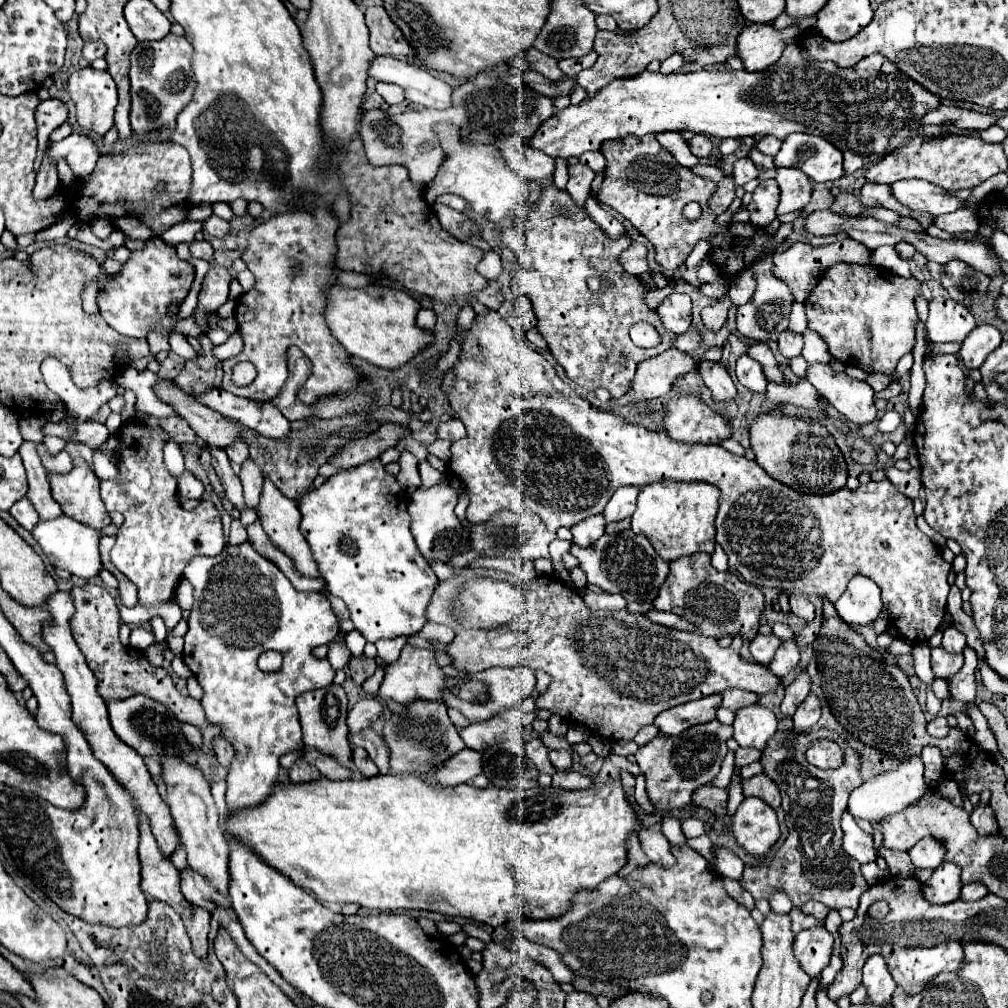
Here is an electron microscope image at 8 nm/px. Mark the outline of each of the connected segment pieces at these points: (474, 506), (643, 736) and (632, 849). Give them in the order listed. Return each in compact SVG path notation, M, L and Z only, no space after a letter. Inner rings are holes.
M495 311L475 317L453 371L457 379L449 395L449 405L463 421L467 435L451 445L449 469L467 489L467 519L471 523L485 523L497 513L497 489L499 497L505 493L505 503L509 503L507 495L511 487L517 487L525 507L539 515L549 531L557 531L559 527L573 527L591 515L601 515L619 487L643 487L661 479L707 481L721 489L719 515L715 519L717 543L729 555L729 567L739 573L743 581L757 587L779 587L787 593L825 595L835 603L847 589L851 577L865 575L881 587L883 607L889 611L889 623L899 637L903 635L917 645L927 643L937 633L947 607L947 575L951 563L947 563L939 547L919 531L913 501L901 495L891 481L871 481L855 491L843 487L831 495L801 495L769 479L753 459L729 453L719 445L677 443L669 439L665 431L649 431L613 413L593 409L571 385L557 377L553 365L541 353L521 343L507 321ZM521 439L525 439L525 455L513 459L513 447L517 447Z
M651 723L649 727L643 727L643 729L639 731L639 735L635 737L635 741L637 741L639 745L645 745L645 743L649 743L653 737L657 737L657 735L659 735L657 725L655 725L655 723Z
M631 835L629 837L629 851L627 851L627 865L621 869L621 877L627 877L629 873L633 873L635 869L641 869L641 867L647 867L651 861L645 859L645 853L641 851L639 847L639 839L637 835Z

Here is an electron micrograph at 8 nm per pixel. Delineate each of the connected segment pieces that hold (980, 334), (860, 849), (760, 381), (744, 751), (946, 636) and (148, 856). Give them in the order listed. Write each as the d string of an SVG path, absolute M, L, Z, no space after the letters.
M977 325L961 343L961 357L965 367L981 367L987 355L1001 343L1001 333L993 325Z
M843 811L841 829L843 829L843 849L853 859L857 859L859 863L869 863L877 859L877 853L873 849L873 837L861 831L861 827L857 825L855 817L849 811Z
M747 353L737 359L735 373L737 373L737 379L743 387L747 387L753 393L765 393L767 383L765 383L763 371L761 371L761 365L753 357L749 357Z
M739 748L735 752L736 770L739 771L743 765L747 765L755 760L759 760L761 754L761 751L755 748Z
M953 625L943 631L943 649L947 653L963 653L965 647L967 647L965 635L961 631L957 631Z
M141 811L139 815L139 859L141 859L141 889L153 897L161 899L163 903L169 903L175 909L183 909L185 897L179 889L179 871L171 863L169 857L165 857L149 829L149 821Z

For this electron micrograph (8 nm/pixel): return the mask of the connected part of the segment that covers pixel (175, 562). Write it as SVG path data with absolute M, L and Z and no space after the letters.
M129 421L121 427L119 449L115 451L119 461L119 479L101 481L101 499L107 511L121 511L125 521L117 533L117 543L111 549L111 563L139 587L139 605L153 607L173 601L173 589L183 577L185 565L197 555L219 555L225 549L225 537L221 529L219 511L211 501L201 501L195 511L185 511L177 499L177 479L169 475L163 465L163 445L169 441L169 435L161 429L151 431L139 421Z

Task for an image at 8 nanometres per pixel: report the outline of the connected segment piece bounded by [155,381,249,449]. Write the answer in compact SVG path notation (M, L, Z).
M159 381L155 385L155 393L163 403L169 403L207 445L223 449L235 439L243 439L249 443L249 437L245 437L231 419L201 405L191 395L185 395L185 391L181 391L171 381Z

